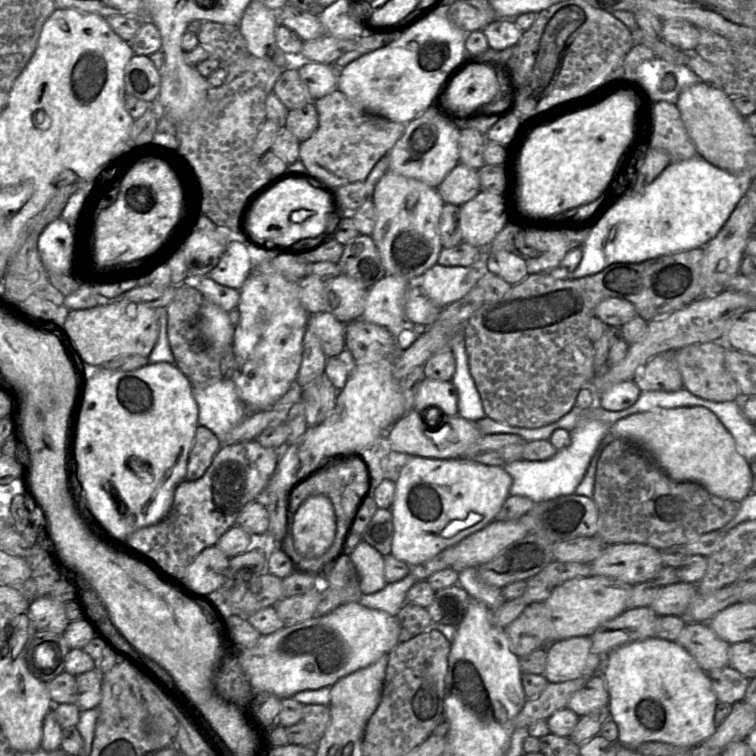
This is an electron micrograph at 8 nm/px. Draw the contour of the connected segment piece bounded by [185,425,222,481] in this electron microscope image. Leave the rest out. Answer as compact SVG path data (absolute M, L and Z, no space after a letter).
M199 425L189 454L185 480L200 479L221 447L221 442L216 435L207 427Z

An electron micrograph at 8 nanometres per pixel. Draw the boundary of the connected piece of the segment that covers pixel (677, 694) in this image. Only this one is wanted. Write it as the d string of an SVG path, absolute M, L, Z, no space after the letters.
M651 637L642 641L634 641L622 645L603 658L600 672L597 674L601 674L606 682L606 687L610 695L608 704L610 718L616 722L619 729L618 742L627 748L636 749L637 746L644 742L664 742L675 746L693 747L712 736L717 728L714 722L714 714L718 700L710 678L700 667L695 658L676 641L668 641L659 637Z

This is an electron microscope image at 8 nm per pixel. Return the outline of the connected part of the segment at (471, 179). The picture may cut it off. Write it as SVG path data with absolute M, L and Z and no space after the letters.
M459 163L444 178L437 191L446 204L465 204L481 192L478 169Z

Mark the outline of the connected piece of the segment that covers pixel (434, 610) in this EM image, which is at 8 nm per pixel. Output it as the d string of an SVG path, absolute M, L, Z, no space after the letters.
M457 584L436 591L432 603L426 609L434 624L457 627L470 601L468 592Z

